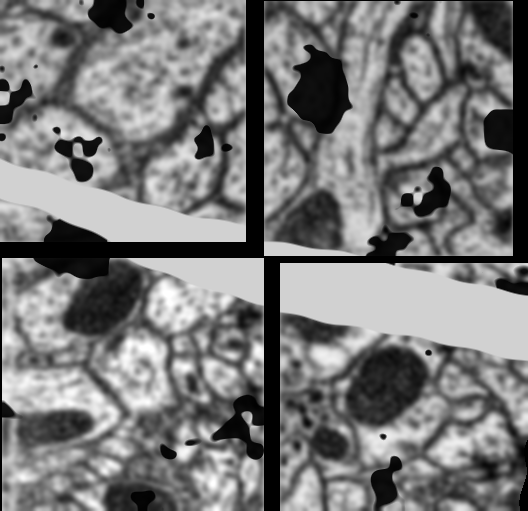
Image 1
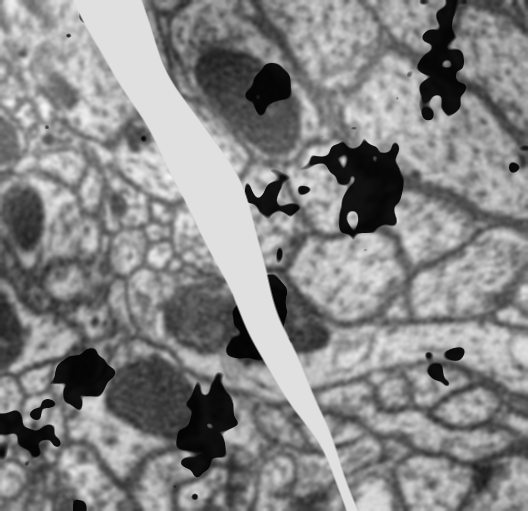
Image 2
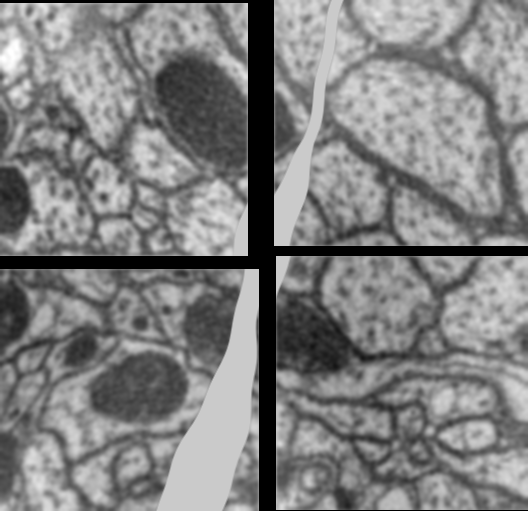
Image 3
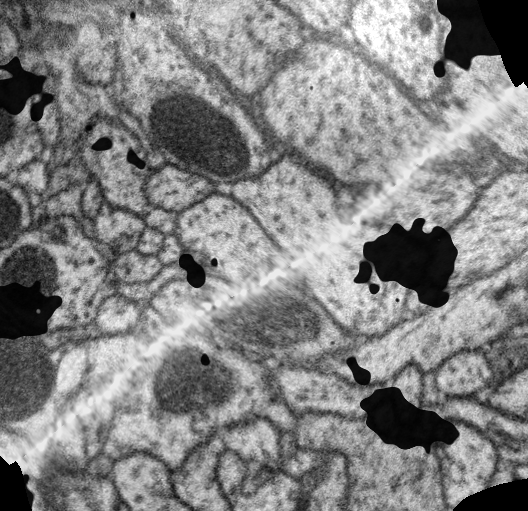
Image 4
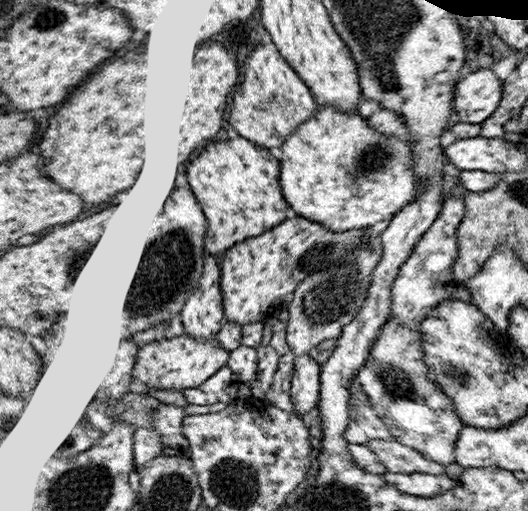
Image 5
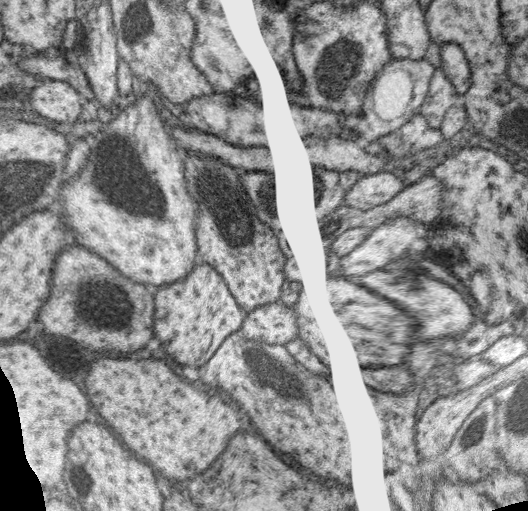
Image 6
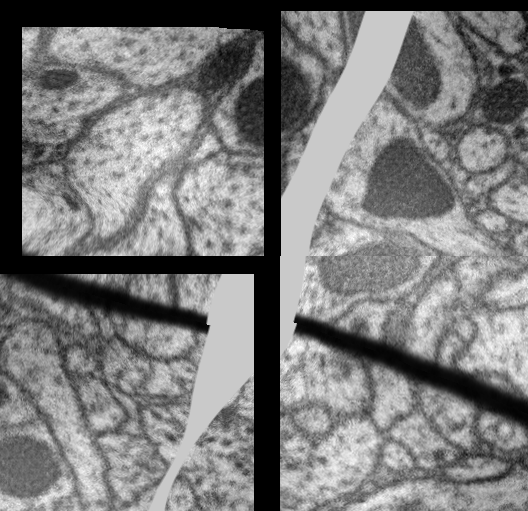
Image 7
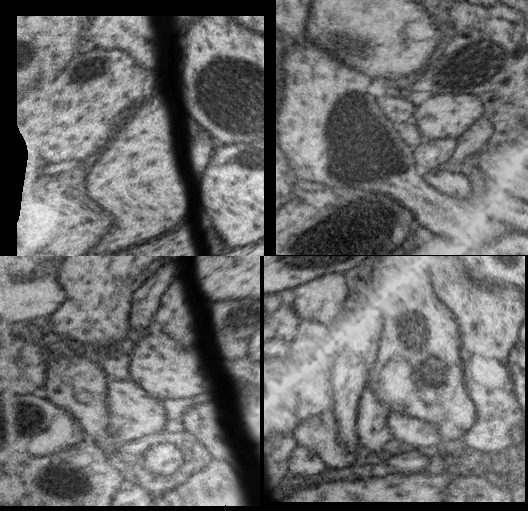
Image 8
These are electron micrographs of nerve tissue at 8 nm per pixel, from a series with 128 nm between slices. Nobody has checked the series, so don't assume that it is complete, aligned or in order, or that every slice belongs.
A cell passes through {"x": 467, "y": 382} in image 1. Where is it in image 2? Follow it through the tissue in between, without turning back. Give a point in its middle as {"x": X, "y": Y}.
{"x": 152, "y": 491}

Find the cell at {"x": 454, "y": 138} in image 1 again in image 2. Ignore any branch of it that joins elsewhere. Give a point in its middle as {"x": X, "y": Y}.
{"x": 470, "y": 447}

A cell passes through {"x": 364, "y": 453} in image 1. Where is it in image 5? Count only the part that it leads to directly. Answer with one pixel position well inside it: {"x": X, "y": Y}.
{"x": 422, "y": 417}

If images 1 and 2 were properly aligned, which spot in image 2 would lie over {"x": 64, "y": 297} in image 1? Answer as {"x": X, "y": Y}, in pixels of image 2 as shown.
{"x": 233, "y": 41}

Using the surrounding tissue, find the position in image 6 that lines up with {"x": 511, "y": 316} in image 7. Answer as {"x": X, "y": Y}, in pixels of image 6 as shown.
{"x": 214, "y": 44}

